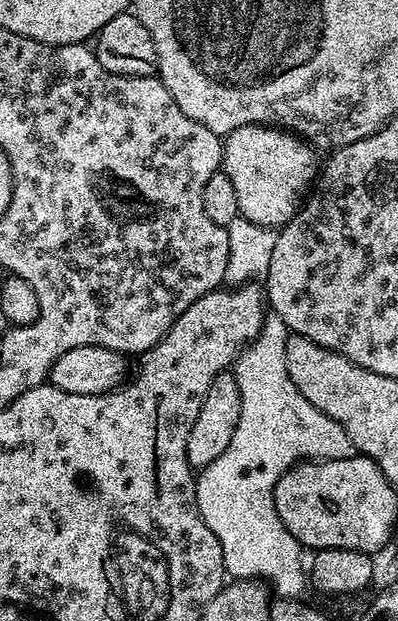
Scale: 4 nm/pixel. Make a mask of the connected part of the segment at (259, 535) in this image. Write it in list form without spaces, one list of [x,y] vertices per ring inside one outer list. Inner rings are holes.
[[[274,312],[263,319],[261,332],[253,342],[248,342],[239,352],[233,363],[233,373],[237,380],[237,388],[241,392],[241,416],[237,420],[237,428],[233,432],[233,440],[229,440],[229,448],[213,460],[213,464],[202,467],[195,484],[197,504],[209,532],[217,536],[221,544],[223,569],[232,579],[257,578],[268,583],[278,597],[302,599],[303,585],[309,582],[305,573],[304,551],[299,541],[281,524],[281,516],[275,511],[275,485],[286,470],[304,460],[326,460],[328,458],[350,458],[356,453],[354,444],[345,436],[345,428],[337,424],[325,412],[313,408],[301,392],[297,392],[297,384],[289,380],[289,372],[285,368],[285,344],[289,337],[287,326]]]

